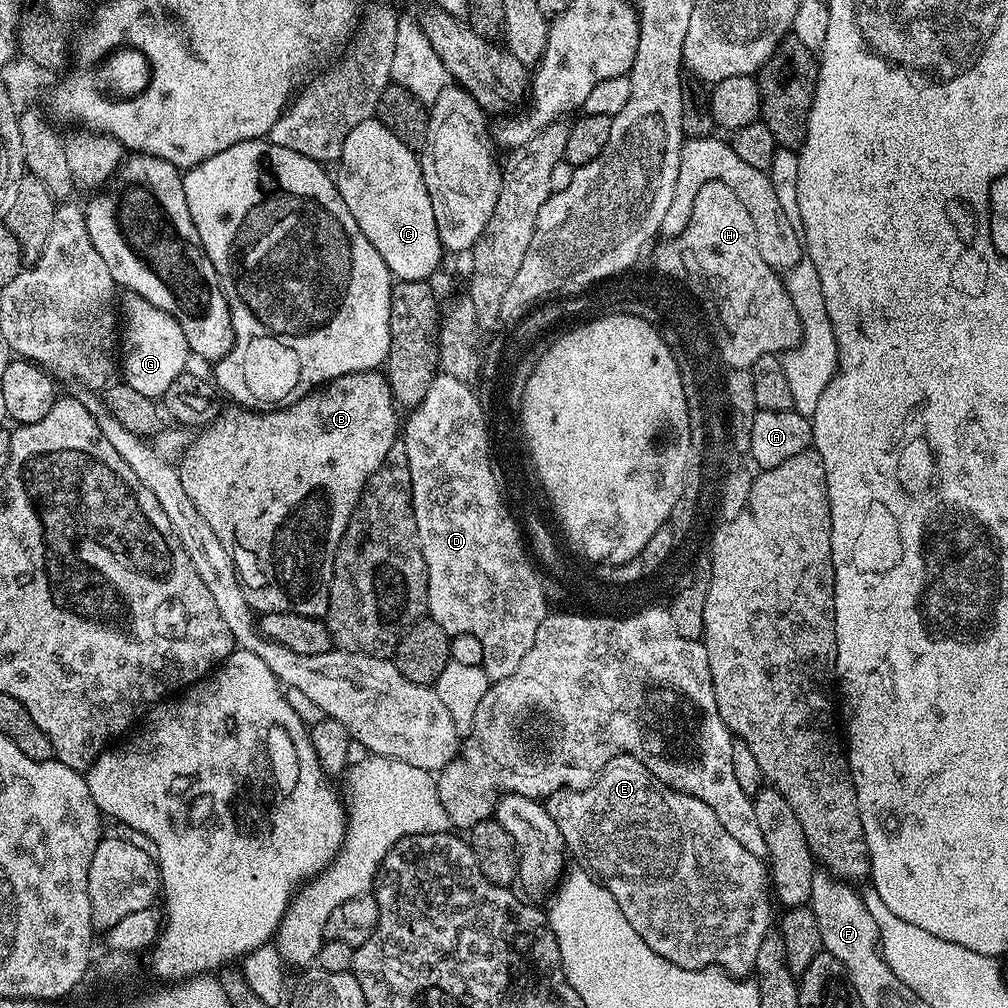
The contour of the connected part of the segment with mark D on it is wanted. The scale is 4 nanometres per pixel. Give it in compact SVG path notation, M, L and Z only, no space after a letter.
M438 374L430 382L430 390L426 392L426 398L415 409L409 411L407 416L408 421L405 419L402 424L402 439L406 446L406 458L410 458L412 509L414 510L414 522L418 530L418 546L422 546L422 558L426 562L426 574L428 575L427 615L450 638L458 634L473 634L482 642L483 662L481 668L487 674L489 683L493 684L514 674L514 670L522 662L522 654L530 646L534 630L536 630L540 618L542 618L542 594L540 592L526 592L526 588L532 588L534 576L532 576L532 568L528 567L527 560L524 559L524 554L520 548L520 540L517 539L516 528L513 528L512 520L509 519L508 513L501 507L500 499L497 499L496 488L493 485L492 475L489 475L482 406L479 405L479 398L476 396L472 384L462 382L453 376Z

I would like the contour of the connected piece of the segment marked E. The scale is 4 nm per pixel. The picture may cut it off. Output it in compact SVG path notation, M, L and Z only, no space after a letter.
M615 756L613 760L606 762L606 766L601 770L599 776L588 787L560 788L554 794L547 796L546 807L550 818L554 818L558 830L562 834L571 859L573 856L580 863L577 865L583 871L606 890L610 890L610 894L614 894L614 902L618 902L618 910L622 910L622 914L626 914L626 922L630 922L630 926L634 926L634 930L638 930L642 942L646 942L646 946L650 946L650 950L654 950L654 954L666 958L666 962L670 962L674 966L682 966L686 970L720 968L723 972L729 972L731 976L744 978L755 969L762 938L766 938L766 934L774 924L774 916L772 920L773 901L770 899L770 873L761 857L750 854L750 850L746 846L741 846L730 835L730 830L726 830L726 826L722 826L722 822L718 822L718 814L714 814L714 810L710 810L710 806L706 806L706 802L702 802L690 794L682 794L672 788L667 788L658 778L654 778L654 774L650 774L650 770L646 770L646 766L642 762L638 762L634 757Z

